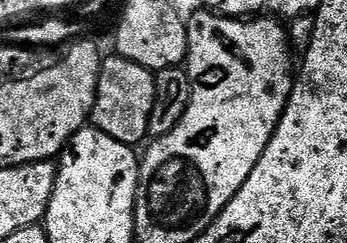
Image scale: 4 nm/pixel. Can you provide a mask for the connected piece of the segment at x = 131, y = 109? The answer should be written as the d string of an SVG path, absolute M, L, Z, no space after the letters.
M112 54L100 65L100 75L96 77L96 97L92 102L91 127L110 134L118 142L129 146L143 145L144 136L149 135L150 110L154 110L154 86L156 78L148 68L130 62L125 56Z

